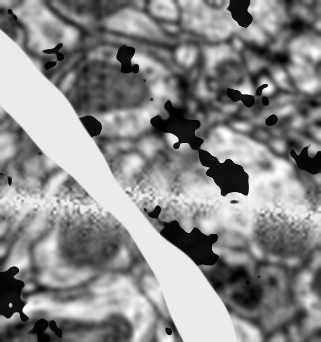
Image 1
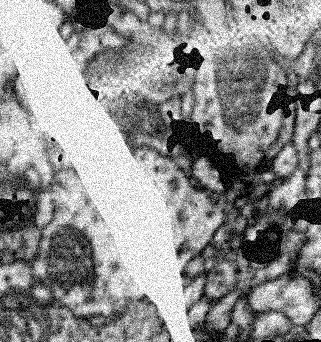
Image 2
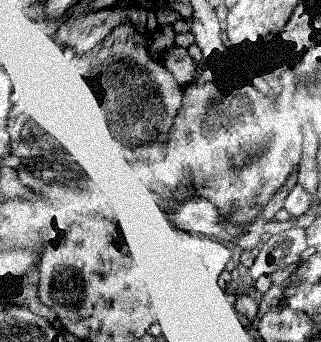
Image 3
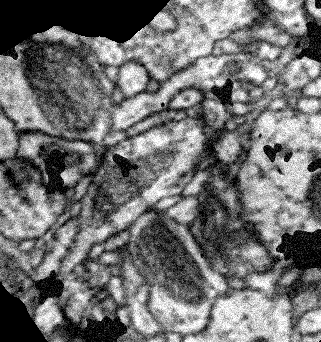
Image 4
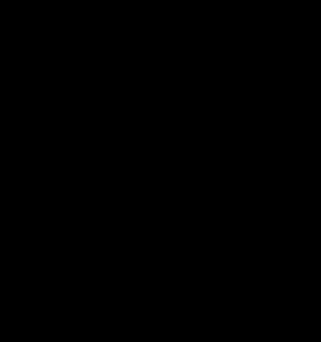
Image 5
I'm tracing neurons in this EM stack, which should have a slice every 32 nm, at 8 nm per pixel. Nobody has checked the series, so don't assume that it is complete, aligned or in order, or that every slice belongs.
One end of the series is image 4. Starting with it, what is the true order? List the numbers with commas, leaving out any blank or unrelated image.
4, 2, 1, 3

